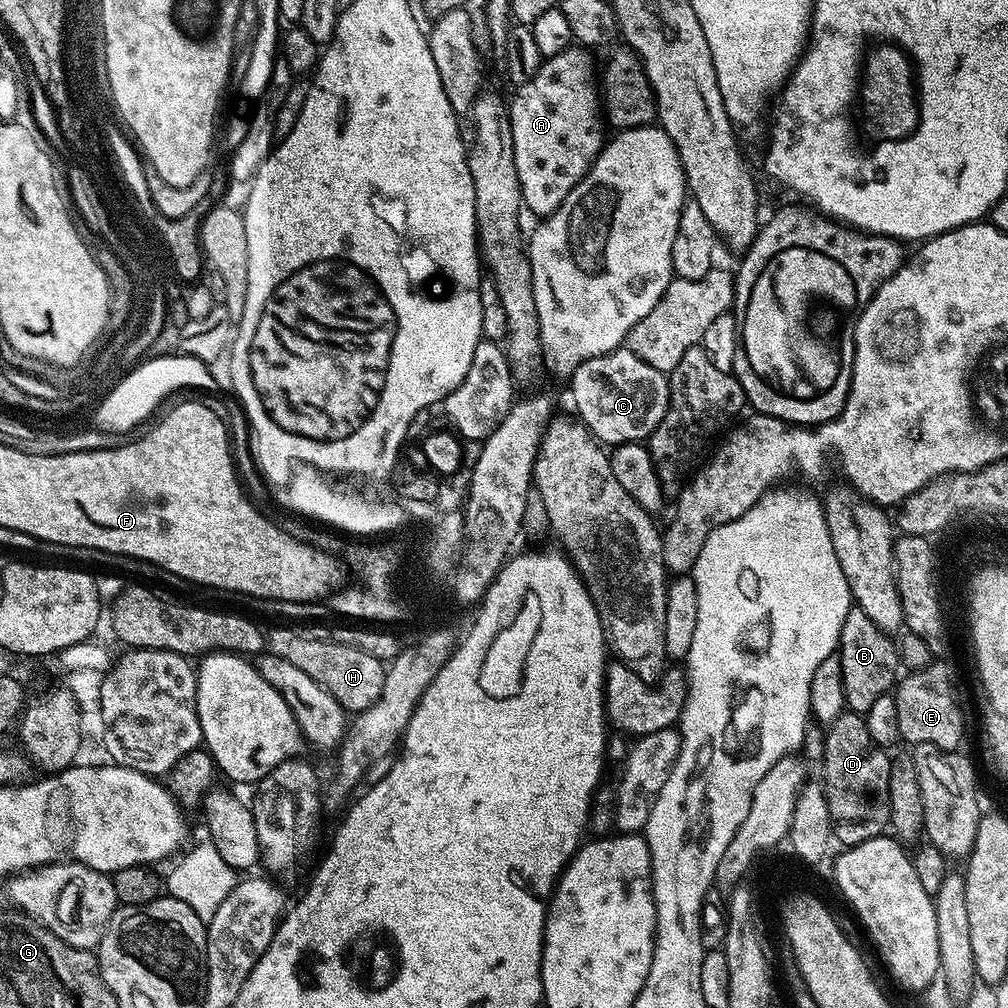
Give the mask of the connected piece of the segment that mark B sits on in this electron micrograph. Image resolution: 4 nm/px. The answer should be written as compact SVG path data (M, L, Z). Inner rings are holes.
M853 606L840 631L838 655L844 675L844 702L851 711L867 714L878 698L889 695L897 683L898 657L893 637L876 626L861 608Z

